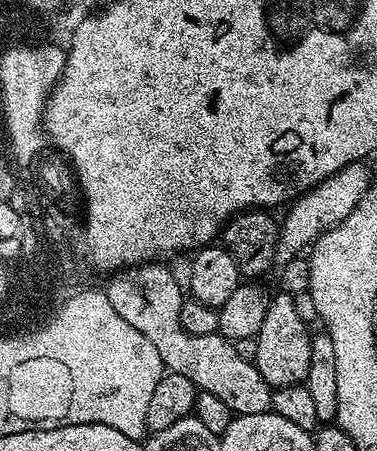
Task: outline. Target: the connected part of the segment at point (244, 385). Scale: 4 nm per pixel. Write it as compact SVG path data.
M154 261L124 268L108 277L111 279L105 285L105 293L117 316L133 324L141 336L151 341L153 348L157 348L157 356L161 356L164 367L170 373L185 376L199 392L218 396L224 404L229 404L232 415L268 413L273 388L265 376L261 376L252 359L239 355L232 339L220 333L193 336L183 330L181 308L185 290L180 279L178 282L163 266L166 265Z

